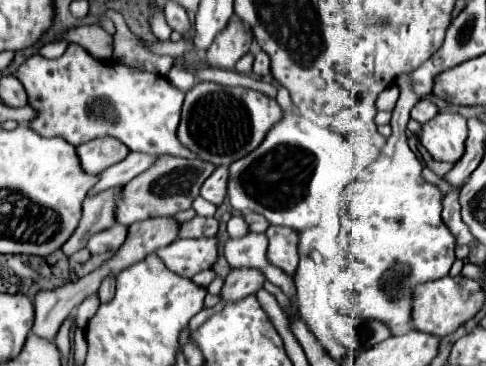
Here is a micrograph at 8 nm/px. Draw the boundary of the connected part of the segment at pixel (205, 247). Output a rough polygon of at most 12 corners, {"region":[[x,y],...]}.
{"region":[[216,238],[174,240],[158,258],[178,276],[212,268]]}

